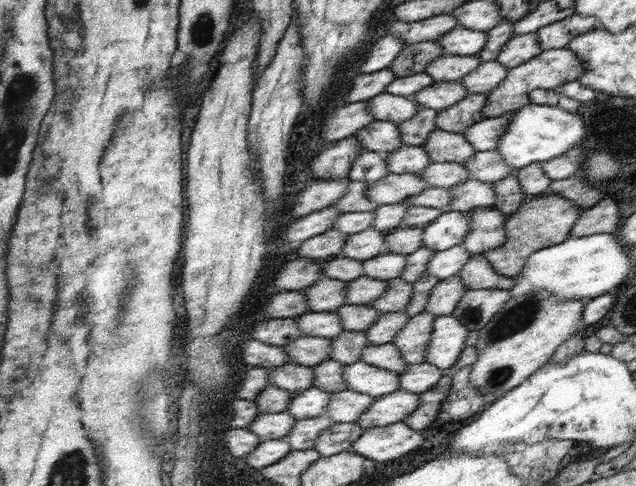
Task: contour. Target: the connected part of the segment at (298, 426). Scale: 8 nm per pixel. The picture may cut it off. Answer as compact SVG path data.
M327 414L317 416L317 418L295 420L293 430L287 434L284 440L291 445L291 450L314 449L315 442L323 434L323 430L327 430L335 423Z

